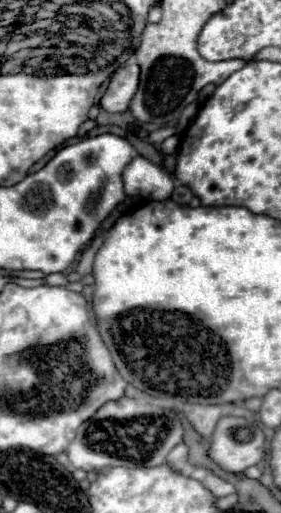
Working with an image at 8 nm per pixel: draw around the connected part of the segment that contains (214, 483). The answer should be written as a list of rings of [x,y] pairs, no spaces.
[[[194,467],[192,473],[190,473],[190,477],[202,481],[202,483],[204,483],[204,485],[206,485],[206,487],[216,495],[216,497],[226,497],[226,495],[230,495],[230,493],[236,493],[236,487],[234,487],[232,483],[224,481],[222,477],[218,477],[218,475],[212,473],[210,469]]]

